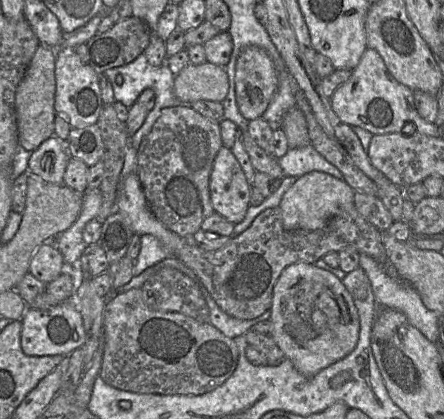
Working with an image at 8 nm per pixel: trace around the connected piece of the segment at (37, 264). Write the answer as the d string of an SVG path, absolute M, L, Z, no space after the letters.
M43 243L34 252L28 272L48 284L65 270L70 269L65 266L63 255L57 247L51 243Z

